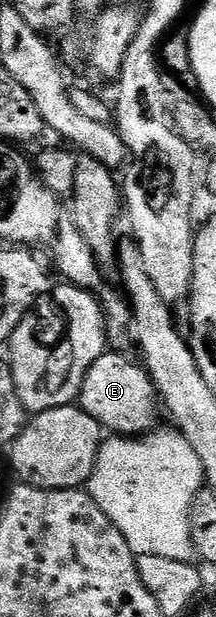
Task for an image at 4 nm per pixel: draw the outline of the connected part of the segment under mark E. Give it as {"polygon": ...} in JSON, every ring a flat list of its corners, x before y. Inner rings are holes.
{"polygon":[[104,353,87,370,77,403,108,432,119,437,142,437,156,426,155,414,161,411,161,403,142,362,135,360,134,363,123,354]]}

